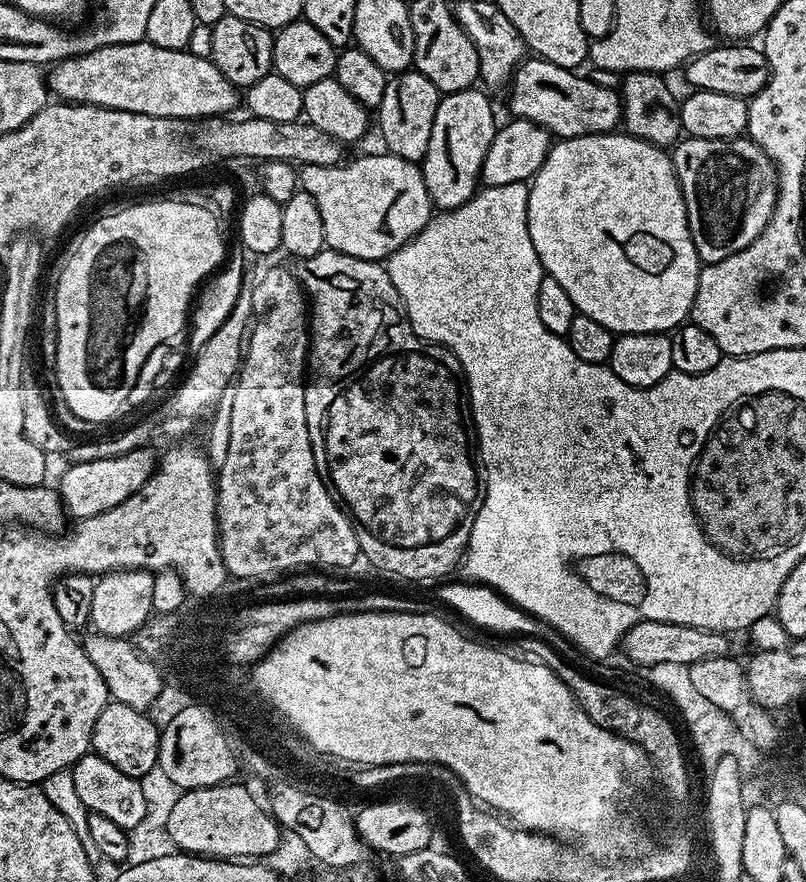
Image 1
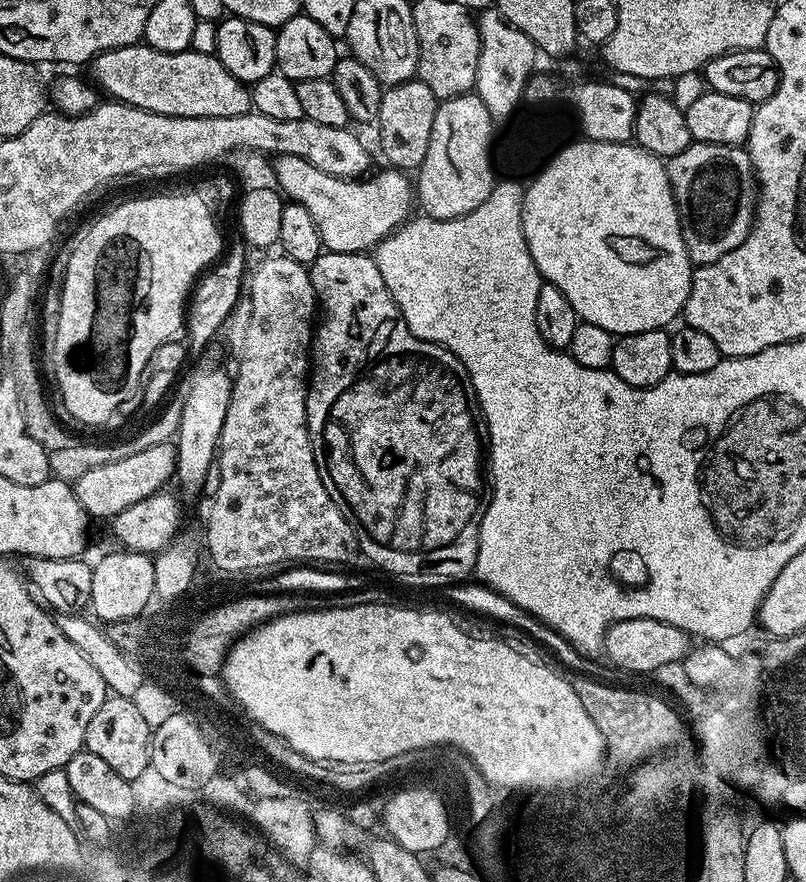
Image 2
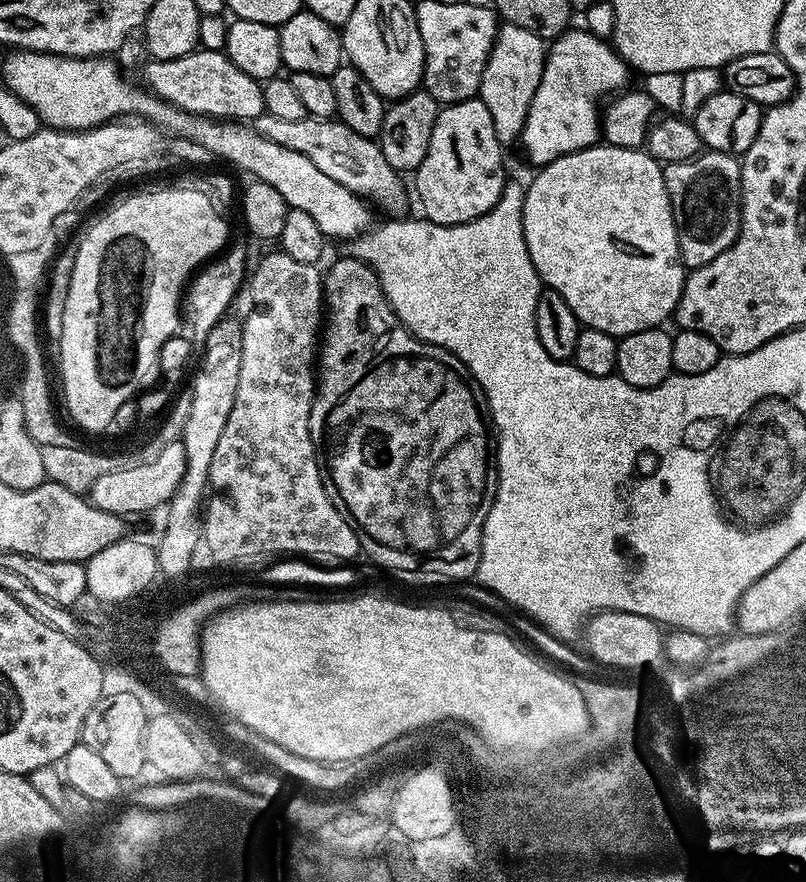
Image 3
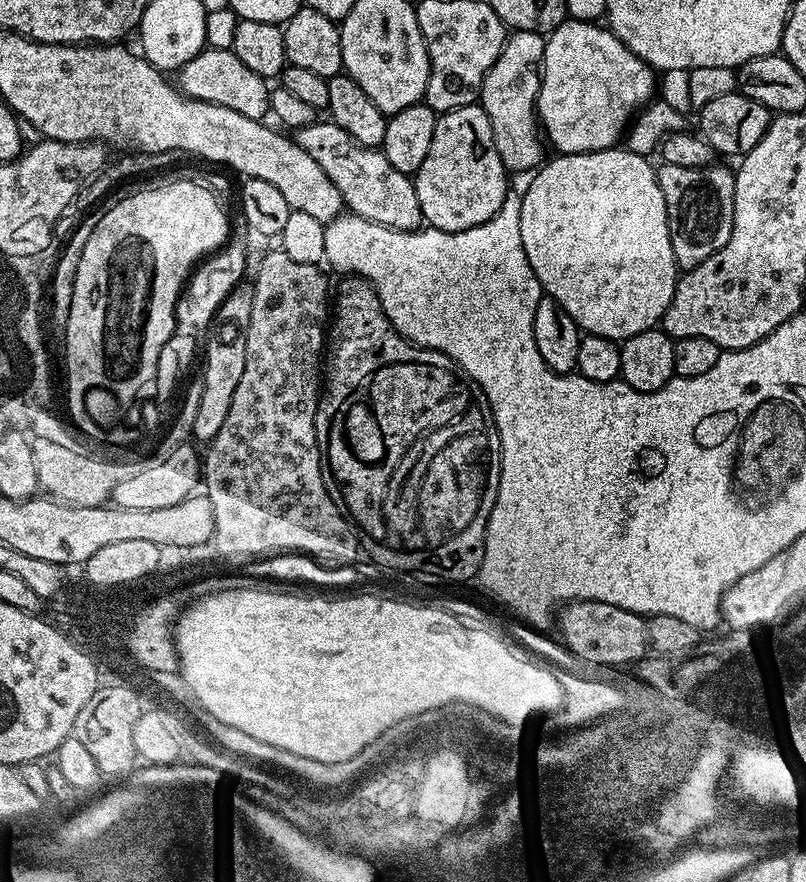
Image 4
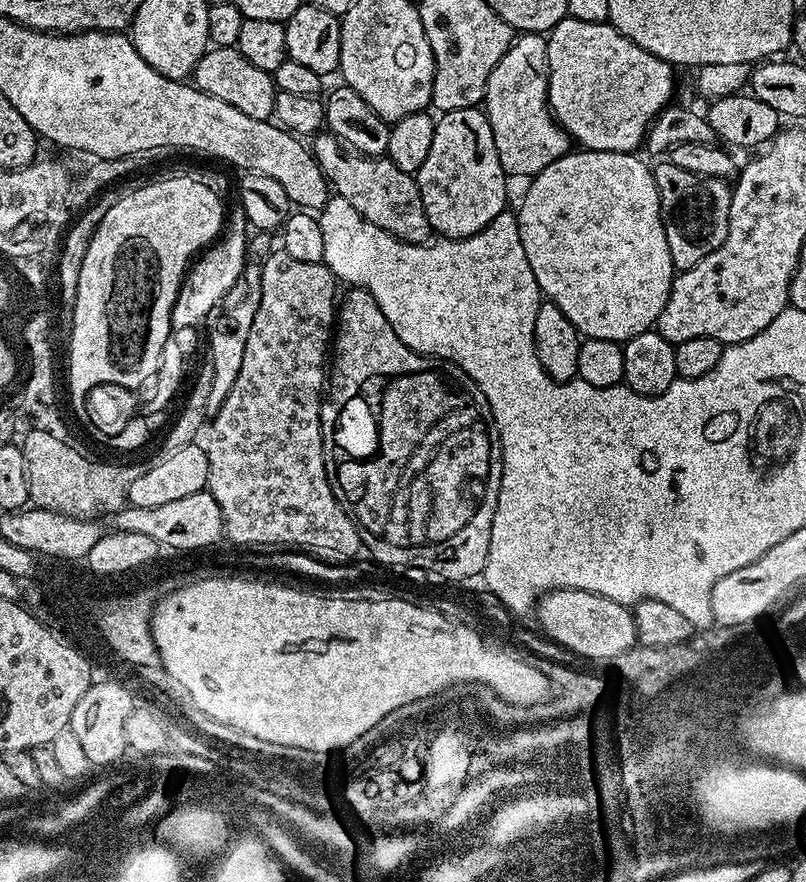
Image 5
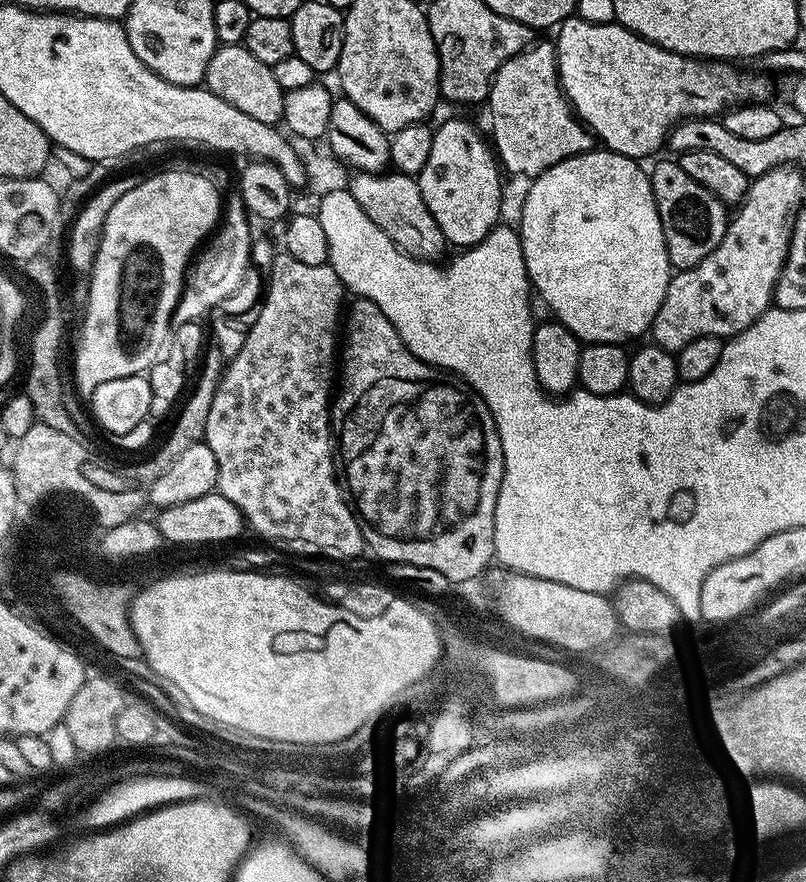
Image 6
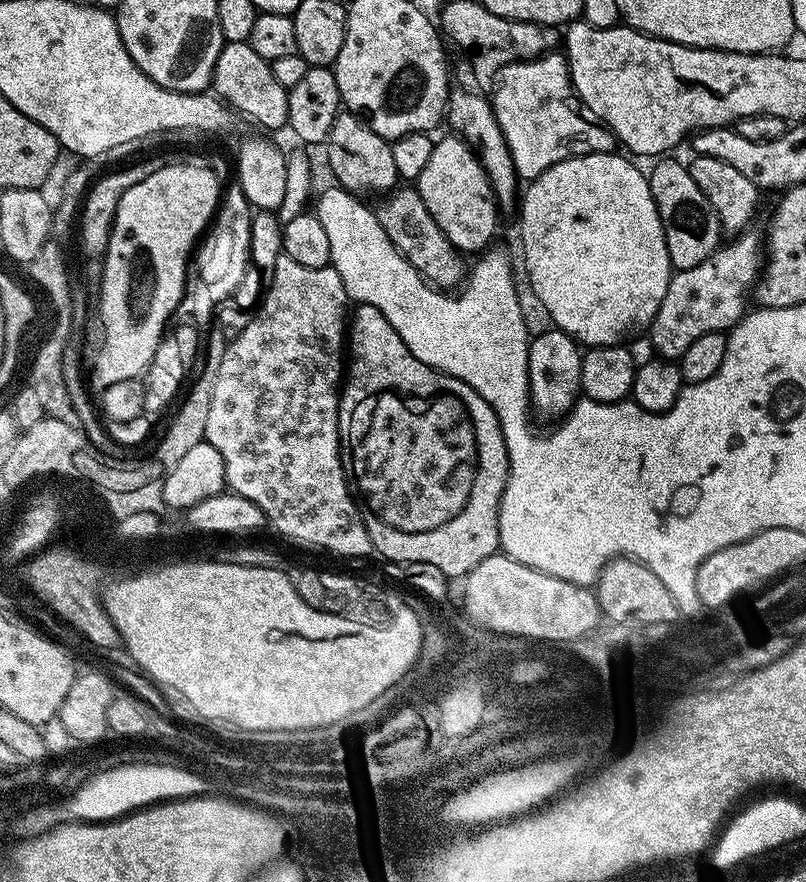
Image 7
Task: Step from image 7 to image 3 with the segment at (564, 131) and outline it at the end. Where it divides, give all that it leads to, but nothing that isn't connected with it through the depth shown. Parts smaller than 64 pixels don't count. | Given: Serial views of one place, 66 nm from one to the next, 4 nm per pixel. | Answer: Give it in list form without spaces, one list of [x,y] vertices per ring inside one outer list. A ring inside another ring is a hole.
[[[507,22],[497,27],[496,41],[490,50],[486,70],[482,70],[478,98],[486,106],[486,110],[490,110],[490,118],[494,118],[494,134],[498,134],[501,145],[515,145],[521,139],[531,98],[543,76],[545,57],[545,37]]]

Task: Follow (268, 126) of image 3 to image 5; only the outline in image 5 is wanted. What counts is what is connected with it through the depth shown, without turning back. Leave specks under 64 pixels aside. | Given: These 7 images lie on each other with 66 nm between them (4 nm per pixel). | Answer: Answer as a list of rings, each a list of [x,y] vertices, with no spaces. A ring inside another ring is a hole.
[[[327,130],[311,137],[310,147],[331,191],[346,198],[346,202],[354,206],[362,218],[375,222],[382,230],[407,244],[429,243],[433,230],[426,218],[426,206],[422,206],[413,173],[398,170],[398,166],[394,166],[394,162],[387,158],[363,156],[360,152],[354,152]]]

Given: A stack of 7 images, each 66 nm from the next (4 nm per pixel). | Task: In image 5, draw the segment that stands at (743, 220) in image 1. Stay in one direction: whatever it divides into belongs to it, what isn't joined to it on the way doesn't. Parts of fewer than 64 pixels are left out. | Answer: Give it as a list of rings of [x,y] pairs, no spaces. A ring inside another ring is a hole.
[[[667,162],[655,165],[652,177],[658,190],[660,217],[666,230],[666,246],[670,246],[673,269],[698,266],[698,262],[702,262],[706,254],[718,250],[726,238],[726,230],[730,226],[732,188],[721,177],[690,174],[690,170],[682,170]]]

